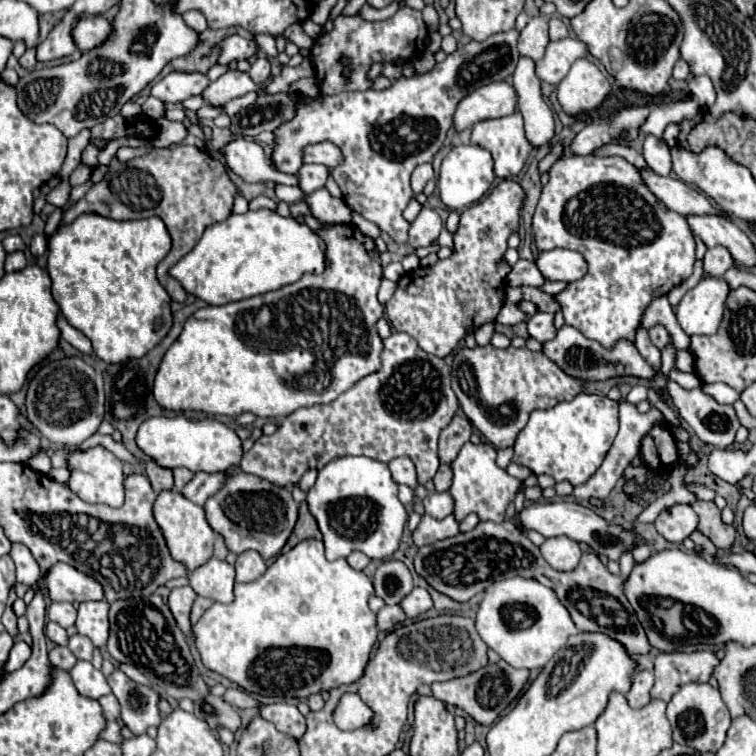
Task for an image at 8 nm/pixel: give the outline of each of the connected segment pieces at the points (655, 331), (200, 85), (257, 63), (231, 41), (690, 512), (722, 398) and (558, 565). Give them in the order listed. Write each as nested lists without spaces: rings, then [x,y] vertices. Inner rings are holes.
[[[662,325],[652,327],[648,333],[650,333],[650,341],[652,341],[652,343],[654,343],[654,347],[658,347],[658,349],[664,349],[664,347],[670,343],[668,331],[666,331]]]
[[[174,71],[152,87],[152,95],[164,103],[180,103],[192,95],[200,95],[206,85],[208,85],[208,77],[202,73]]]
[[[266,57],[254,59],[248,75],[250,75],[256,83],[264,83],[266,79],[270,79],[270,61],[268,61]]]
[[[236,33],[230,37],[224,37],[218,43],[218,47],[220,47],[220,59],[218,59],[220,65],[228,65],[238,59],[250,59],[256,53],[256,43],[250,39],[244,39]]]
[[[672,505],[660,511],[654,525],[668,541],[682,543],[698,527],[698,515],[690,505]]]
[[[710,383],[710,385],[702,385],[702,391],[706,391],[706,395],[710,395],[714,401],[722,403],[722,405],[732,405],[734,401],[740,399],[740,393],[734,391],[730,385],[726,383]]]
[[[568,537],[546,539],[540,545],[540,553],[548,561],[548,565],[556,571],[572,571],[582,557],[578,543],[568,539]]]

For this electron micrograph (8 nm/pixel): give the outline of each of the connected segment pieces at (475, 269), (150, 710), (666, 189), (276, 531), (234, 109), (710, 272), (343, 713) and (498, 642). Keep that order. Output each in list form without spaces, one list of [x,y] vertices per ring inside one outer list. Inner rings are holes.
[[[504,179],[482,201],[464,209],[460,213],[458,231],[454,233],[456,235],[456,243],[454,243],[456,253],[444,261],[438,261],[434,267],[418,267],[414,271],[408,271],[398,281],[396,293],[386,303],[386,315],[388,315],[390,325],[396,331],[410,333],[426,353],[446,357],[458,347],[458,343],[464,339],[466,331],[472,331],[472,329],[480,327],[482,323],[494,321],[502,307],[502,299],[504,299],[502,279],[506,277],[506,273],[510,273],[510,265],[506,265],[502,261],[502,255],[508,249],[508,245],[506,245],[508,237],[512,233],[516,233],[520,227],[520,213],[524,207],[524,197],[526,197],[526,193],[516,181]]]
[[[114,671],[108,677],[108,685],[122,705],[122,721],[134,735],[144,735],[150,725],[158,725],[158,691],[134,683],[126,673]]]
[[[650,167],[640,169],[642,181],[646,187],[654,193],[658,201],[662,201],[668,209],[688,217],[688,215],[718,215],[718,211],[710,205],[704,193],[700,193],[696,187],[674,179],[674,177],[662,177],[654,173]]]
[[[242,471],[234,473],[232,479],[228,479],[228,483],[206,501],[204,509],[210,527],[226,539],[228,551],[238,555],[254,549],[266,561],[280,553],[298,519],[298,503],[292,499],[288,487],[278,487],[266,479],[258,479],[256,475]]]
[[[248,93],[248,95],[244,95],[244,97],[238,97],[238,99],[232,99],[230,103],[226,103],[224,111],[232,117],[232,115],[236,115],[238,111],[242,111],[244,107],[252,105],[256,99],[258,99],[258,93]]]
[[[712,247],[706,251],[704,257],[704,269],[706,277],[722,277],[726,269],[734,265],[734,259],[726,247]]]
[[[346,693],[334,711],[334,721],[340,729],[358,729],[368,725],[370,719],[372,711],[354,693]]]
[[[522,577],[492,583],[486,589],[476,613],[476,631],[490,649],[518,669],[544,667],[568,643],[568,637],[578,633],[568,609],[554,591],[536,579]]]

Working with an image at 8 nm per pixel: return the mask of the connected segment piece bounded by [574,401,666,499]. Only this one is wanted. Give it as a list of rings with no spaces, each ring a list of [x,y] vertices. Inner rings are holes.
[[[624,401],[624,403],[620,405],[620,429],[618,429],[618,435],[616,435],[616,439],[614,439],[610,451],[606,453],[606,459],[604,459],[602,465],[598,467],[598,471],[600,471],[600,481],[598,481],[598,479],[590,479],[590,481],[578,485],[578,487],[574,489],[574,497],[576,497],[576,499],[590,499],[590,497],[600,497],[600,499],[604,499],[604,497],[608,497],[608,493],[612,491],[612,487],[616,485],[616,481],[622,477],[624,469],[626,469],[626,467],[630,465],[630,461],[640,453],[640,441],[642,441],[642,437],[644,437],[652,427],[664,425],[664,423],[666,423],[666,421],[664,421],[664,415],[662,415],[662,411],[660,411],[658,407],[652,405],[652,409],[650,409],[648,413],[638,413],[632,403]]]

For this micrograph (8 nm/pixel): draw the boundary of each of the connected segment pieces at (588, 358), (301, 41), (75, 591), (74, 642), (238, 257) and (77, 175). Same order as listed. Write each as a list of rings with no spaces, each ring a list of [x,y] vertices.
[[[570,325],[560,327],[556,331],[556,337],[542,345],[542,353],[546,357],[550,357],[562,371],[566,371],[568,375],[582,379],[582,381],[602,381],[602,379],[622,377],[622,375],[636,375],[642,379],[652,379],[656,375],[654,369],[642,359],[642,355],[634,347],[634,343],[618,341],[614,345],[614,349],[604,349],[600,343],[586,339],[578,329],[574,329]]]
[[[294,23],[294,25],[290,25],[284,33],[284,39],[286,41],[290,41],[290,43],[294,43],[294,45],[298,45],[300,49],[310,49],[312,47],[312,39],[302,31],[302,25],[300,23]]]
[[[56,563],[52,569],[48,569],[44,577],[44,585],[52,601],[82,603],[82,601],[102,601],[104,599],[102,585],[96,579],[82,575],[82,571],[66,563]]]
[[[74,635],[74,637],[70,637],[68,647],[70,647],[70,651],[72,651],[78,659],[92,661],[92,651],[94,651],[94,645],[90,643],[90,639],[86,639],[86,637],[82,637],[82,635]]]
[[[258,209],[244,215],[230,215],[228,219],[206,227],[200,241],[170,269],[170,275],[180,281],[186,293],[206,301],[208,305],[226,305],[290,285],[298,281],[304,273],[322,273],[326,267],[324,257],[326,245],[308,225],[300,225],[296,219],[280,217],[278,213],[268,209]]]
[[[78,165],[72,173],[70,173],[70,177],[68,177],[68,183],[74,187],[74,185],[82,185],[84,181],[88,181],[90,179],[90,167],[86,167],[86,165]]]

